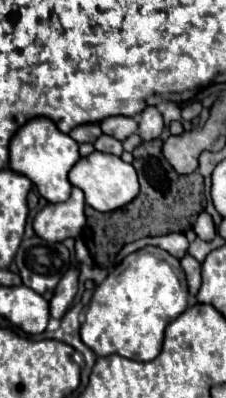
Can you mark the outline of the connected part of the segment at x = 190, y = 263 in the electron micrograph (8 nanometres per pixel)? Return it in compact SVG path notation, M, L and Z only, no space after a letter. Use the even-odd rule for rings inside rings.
M185 254L181 258L181 266L187 274L187 284L189 284L189 292L195 296L199 286L201 286L201 264L191 256L191 254Z

